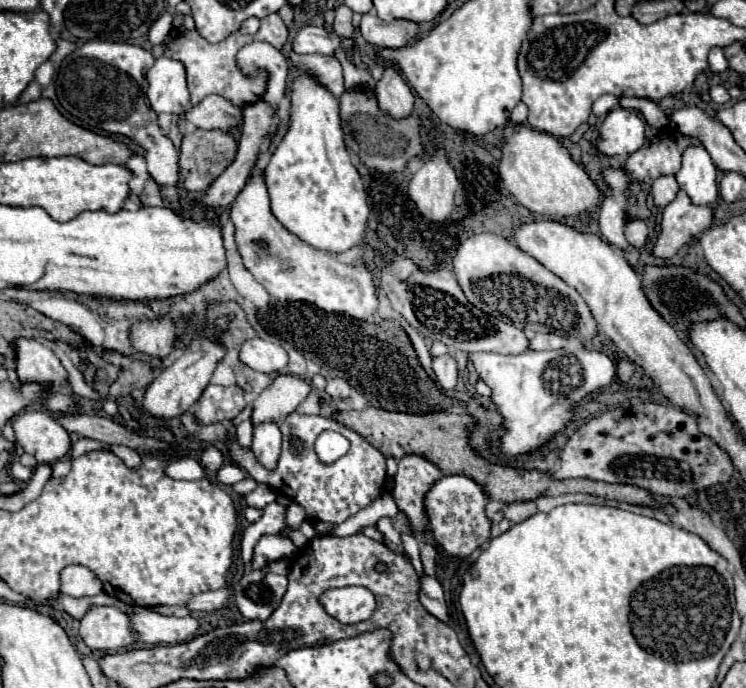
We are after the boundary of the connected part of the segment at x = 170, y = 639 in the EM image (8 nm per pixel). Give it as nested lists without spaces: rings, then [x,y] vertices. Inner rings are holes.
[[[134,608],[132,628],[146,644],[180,644],[196,636],[200,622],[192,616],[176,618],[150,612],[146,608]]]

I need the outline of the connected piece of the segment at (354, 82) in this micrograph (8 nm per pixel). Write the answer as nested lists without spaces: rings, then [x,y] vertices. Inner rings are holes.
[[[341,49],[336,50],[335,57],[343,67],[344,86],[346,90],[351,90],[352,88],[356,88],[356,86],[375,88],[376,81],[372,78],[370,72],[362,70],[362,68],[356,68],[356,66],[348,60],[345,51]]]

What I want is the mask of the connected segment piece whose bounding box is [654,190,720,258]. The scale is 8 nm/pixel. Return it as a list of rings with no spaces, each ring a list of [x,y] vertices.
[[[678,190],[678,198],[664,208],[662,232],[654,254],[658,258],[672,258],[680,246],[692,242],[696,234],[712,226],[714,214],[720,206],[694,206],[684,190]]]

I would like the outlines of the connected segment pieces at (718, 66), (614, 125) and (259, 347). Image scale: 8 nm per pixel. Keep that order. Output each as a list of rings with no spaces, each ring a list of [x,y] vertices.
[[[712,48],[708,54],[708,62],[710,62],[710,70],[712,72],[724,72],[728,68],[728,62],[724,58],[722,48]]]
[[[614,108],[604,118],[598,150],[606,156],[614,154],[634,154],[644,146],[646,140],[646,122],[638,118],[636,110]]]
[[[252,338],[246,340],[240,348],[240,360],[250,366],[252,370],[258,372],[282,372],[288,364],[288,354],[282,346],[262,340],[262,338]]]

